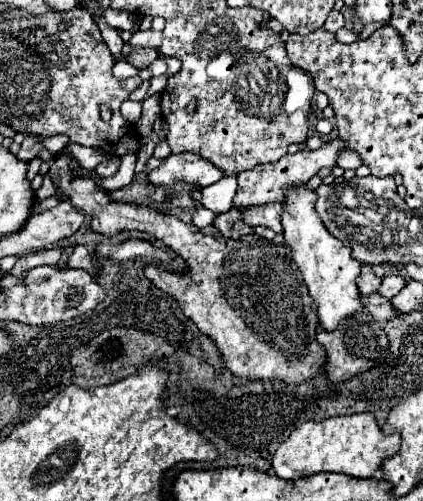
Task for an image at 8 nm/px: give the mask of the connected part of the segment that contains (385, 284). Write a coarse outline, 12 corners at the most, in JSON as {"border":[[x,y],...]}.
{"border":[[400,275],[382,277],[378,293],[392,299],[406,283]]}

